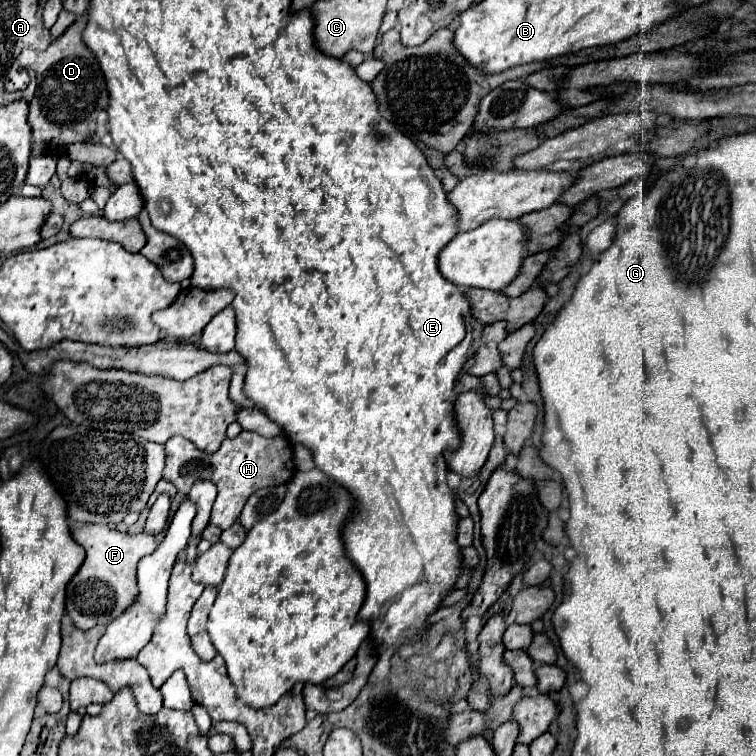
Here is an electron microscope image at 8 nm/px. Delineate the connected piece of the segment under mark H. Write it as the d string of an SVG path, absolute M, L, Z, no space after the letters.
M245 430L235 438L225 438L215 454L199 450L193 442L185 440L183 436L173 436L165 444L165 454L167 454L167 464L163 470L163 478L169 480L177 488L177 492L187 496L197 480L209 480L217 486L217 500L213 504L211 524L219 526L221 530L233 526L233 522L239 518L245 502L253 492L269 486L287 484L295 472L293 450L287 438L283 436L265 438L257 432L245 432Z

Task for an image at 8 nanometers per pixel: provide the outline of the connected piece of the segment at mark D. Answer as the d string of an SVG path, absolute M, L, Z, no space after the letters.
M87 14L79 16L47 50L25 50L15 60L17 68L33 68L37 76L37 92L29 108L29 124L33 128L33 156L47 150L61 150L75 142L85 142L97 130L97 114L109 106L109 92L95 54L83 42Z

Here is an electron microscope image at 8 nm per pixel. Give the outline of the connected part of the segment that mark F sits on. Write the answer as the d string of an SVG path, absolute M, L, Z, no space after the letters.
M85 524L81 528L73 528L71 536L87 550L87 556L77 574L67 584L65 610L71 616L73 624L81 630L89 630L97 624L109 624L115 618L117 610L125 610L129 604L127 594L137 594L137 564L157 548L156 539L145 536L145 532L131 536L101 524Z

